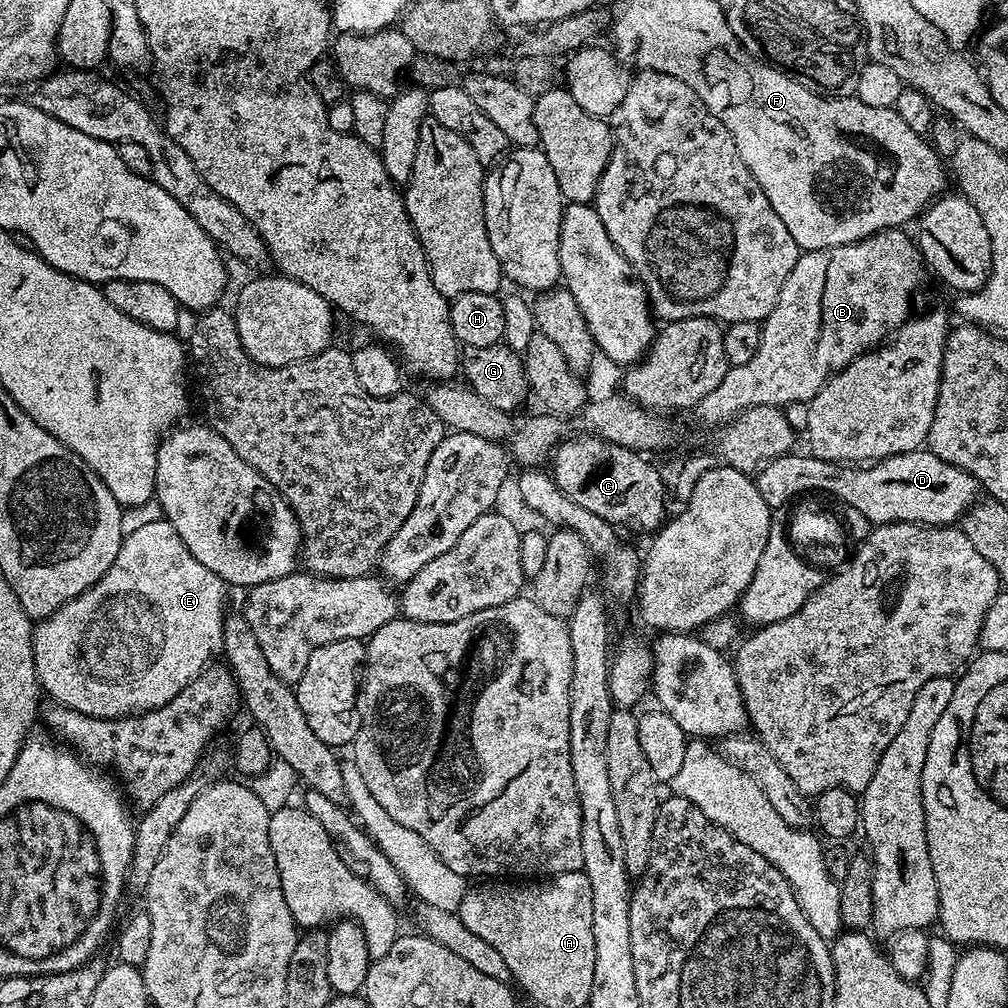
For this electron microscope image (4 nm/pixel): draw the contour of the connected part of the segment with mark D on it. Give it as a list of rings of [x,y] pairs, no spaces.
[[[927,450],[894,454],[863,466],[823,460],[811,454],[796,455],[774,458],[755,473],[758,494],[762,494],[773,510],[779,510],[783,504],[791,505],[805,494],[829,492],[854,511],[861,512],[872,526],[894,522],[952,526],[972,507],[978,496],[976,479],[970,473],[950,466],[950,462],[942,462],[942,458]]]

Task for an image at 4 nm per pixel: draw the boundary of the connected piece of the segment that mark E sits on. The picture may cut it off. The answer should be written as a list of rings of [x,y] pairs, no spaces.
[[[157,518],[148,520],[145,524],[140,524],[136,529],[129,531],[124,537],[122,546],[118,550],[118,558],[102,574],[102,578],[92,588],[86,589],[78,598],[66,602],[54,614],[50,614],[44,620],[39,621],[32,630],[32,654],[34,656],[34,666],[36,667],[36,677],[41,689],[45,693],[52,695],[51,699],[57,704],[65,704],[67,708],[78,710],[82,714],[97,716],[100,720],[117,720],[120,716],[131,716],[138,712],[153,712],[155,708],[166,706],[178,690],[182,690],[191,682],[199,672],[209,667],[213,659],[212,652],[219,653],[223,646],[223,618],[226,611],[224,605],[224,591],[226,585],[218,574],[206,570],[190,550],[186,550],[186,542],[178,538],[178,530],[169,520]]]

